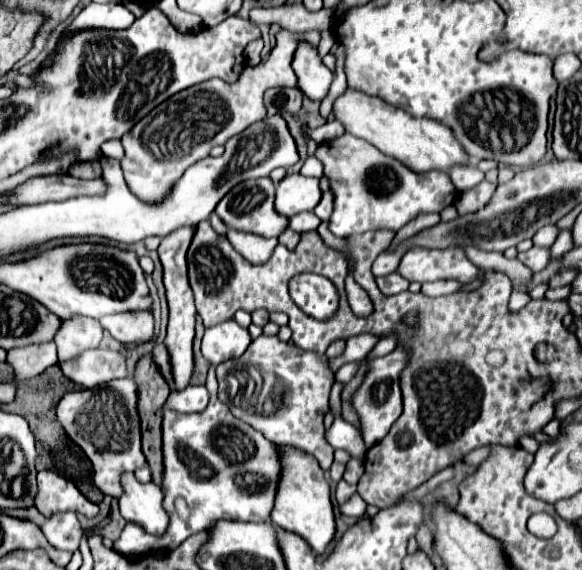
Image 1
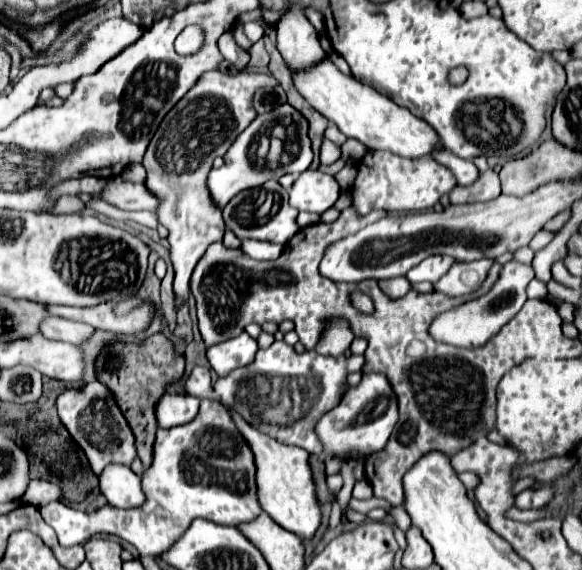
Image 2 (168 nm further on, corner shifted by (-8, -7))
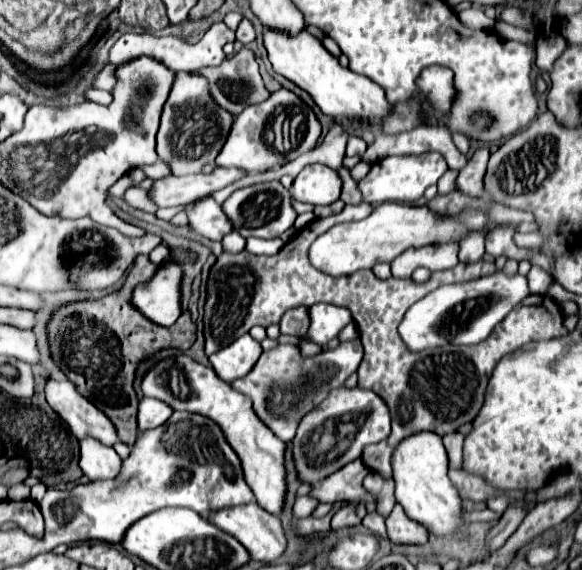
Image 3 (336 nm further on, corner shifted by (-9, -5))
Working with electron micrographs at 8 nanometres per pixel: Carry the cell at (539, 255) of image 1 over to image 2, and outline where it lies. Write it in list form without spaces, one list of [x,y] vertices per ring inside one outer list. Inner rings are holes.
[[[515,259],[505,263],[501,267],[499,279],[493,283],[493,287],[485,295],[481,295],[477,299],[471,299],[467,303],[461,303],[461,305],[453,307],[445,313],[439,313],[429,325],[429,335],[435,341],[455,345],[455,347],[465,347],[465,349],[477,349],[477,347],[485,345],[523,307],[523,303],[527,301],[525,287],[529,285],[529,281],[533,277],[535,277],[535,273],[533,273],[531,265],[517,263]]]

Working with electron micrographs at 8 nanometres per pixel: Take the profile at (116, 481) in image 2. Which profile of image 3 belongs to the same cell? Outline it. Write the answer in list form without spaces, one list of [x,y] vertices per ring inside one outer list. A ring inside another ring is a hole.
[[[96,439],[80,441],[80,467],[92,481],[116,479],[122,471],[122,459],[112,447],[96,443]]]

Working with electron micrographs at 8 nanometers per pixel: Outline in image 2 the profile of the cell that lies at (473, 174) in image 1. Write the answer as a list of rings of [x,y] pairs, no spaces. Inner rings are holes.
[[[439,149],[431,157],[435,157],[435,161],[439,161],[441,165],[449,167],[453,171],[453,175],[455,175],[455,179],[457,179],[459,185],[471,185],[479,177],[479,169],[473,165],[473,161],[461,159],[457,155],[449,153],[447,149]]]

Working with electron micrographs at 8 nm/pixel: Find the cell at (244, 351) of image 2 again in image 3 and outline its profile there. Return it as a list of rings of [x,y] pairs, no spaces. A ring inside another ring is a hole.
[[[242,335],[228,347],[222,347],[220,351],[212,353],[210,363],[216,371],[216,375],[222,381],[230,383],[230,381],[246,375],[258,361],[260,353],[262,353],[260,343],[256,339],[252,339],[250,335]]]

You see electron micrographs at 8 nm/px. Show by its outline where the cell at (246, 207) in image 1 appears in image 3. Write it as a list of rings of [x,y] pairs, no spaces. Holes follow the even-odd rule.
[[[264,181],[238,189],[222,203],[222,209],[242,237],[264,237],[264,239],[280,237],[294,225],[298,217],[298,213],[292,207],[292,195],[280,181]]]

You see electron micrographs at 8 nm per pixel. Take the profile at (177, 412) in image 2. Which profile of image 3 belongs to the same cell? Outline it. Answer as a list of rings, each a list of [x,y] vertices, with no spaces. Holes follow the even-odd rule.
[[[144,397],[138,407],[138,427],[140,427],[140,431],[160,427],[170,419],[172,413],[174,413],[174,409],[168,403],[164,403],[160,399]]]

